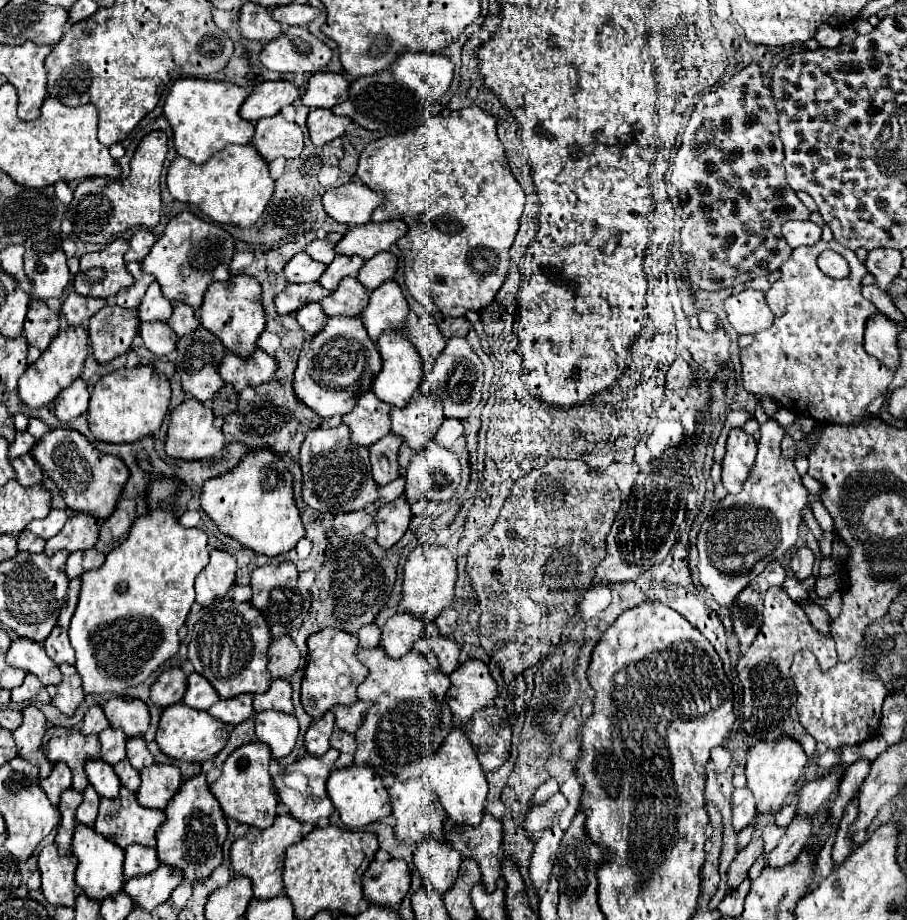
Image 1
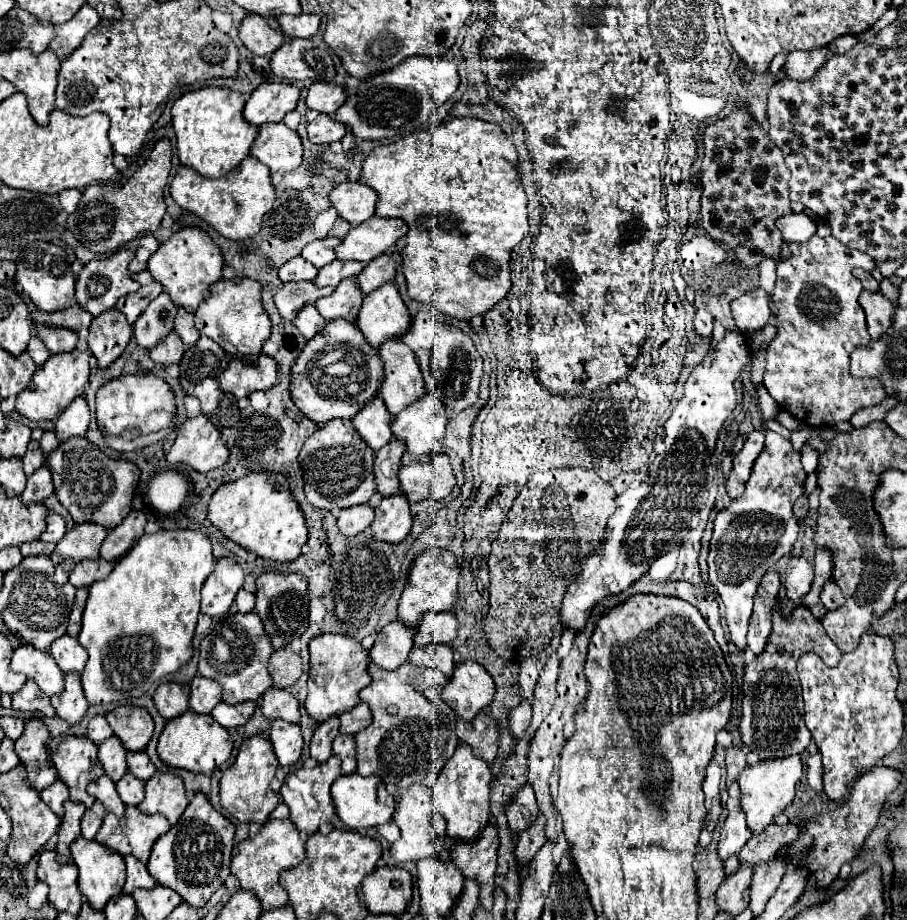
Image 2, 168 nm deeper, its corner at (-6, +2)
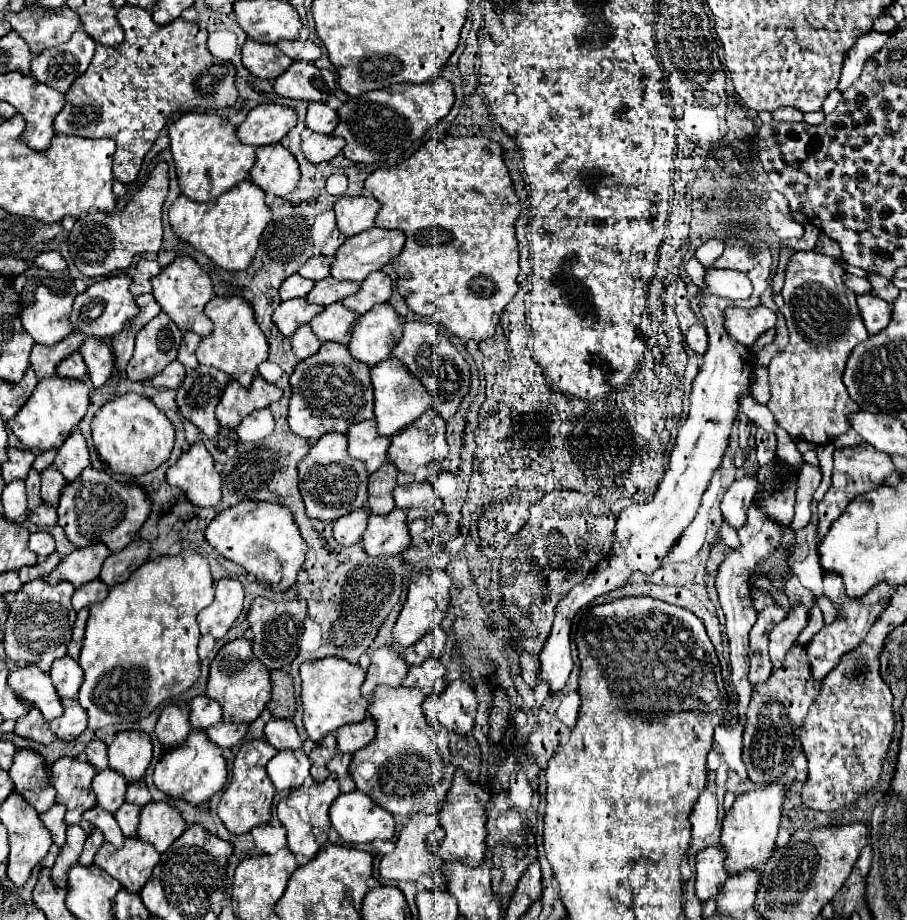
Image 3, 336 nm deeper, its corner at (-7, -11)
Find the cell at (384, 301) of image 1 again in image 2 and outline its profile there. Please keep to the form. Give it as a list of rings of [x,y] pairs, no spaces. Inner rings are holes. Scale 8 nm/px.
[[[395,283],[365,295],[357,315],[357,327],[375,349],[387,339],[401,337],[409,329],[409,323],[411,317]]]

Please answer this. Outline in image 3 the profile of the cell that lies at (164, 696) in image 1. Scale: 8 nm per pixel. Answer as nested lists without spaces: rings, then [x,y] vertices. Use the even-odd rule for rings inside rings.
[[[168,704],[162,708],[158,724],[156,724],[156,736],[166,748],[174,748],[186,740],[190,732],[188,722],[188,708]]]

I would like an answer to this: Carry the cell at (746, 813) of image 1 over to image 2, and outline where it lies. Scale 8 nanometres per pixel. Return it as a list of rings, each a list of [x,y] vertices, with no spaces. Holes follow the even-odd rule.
[[[741,811],[729,813],[721,827],[721,837],[717,843],[717,853],[725,861],[729,855],[739,853],[741,847],[749,841],[749,829],[745,829],[745,817]]]

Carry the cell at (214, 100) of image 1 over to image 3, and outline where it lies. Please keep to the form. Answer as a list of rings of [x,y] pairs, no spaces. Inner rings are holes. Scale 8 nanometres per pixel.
[[[186,112],[168,126],[168,136],[182,194],[196,202],[210,202],[246,180],[256,160],[256,148],[244,146],[236,136],[236,128],[220,114]]]

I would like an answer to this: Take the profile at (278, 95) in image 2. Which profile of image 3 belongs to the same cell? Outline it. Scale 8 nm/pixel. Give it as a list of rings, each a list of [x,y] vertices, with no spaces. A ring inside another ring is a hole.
[[[260,104],[252,108],[246,120],[238,126],[242,144],[262,146],[280,142],[298,122],[296,110],[280,104]]]

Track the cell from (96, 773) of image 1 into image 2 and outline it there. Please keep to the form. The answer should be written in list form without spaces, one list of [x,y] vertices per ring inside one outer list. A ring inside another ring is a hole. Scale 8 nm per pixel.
[[[101,775],[97,781],[93,781],[93,783],[89,785],[87,793],[93,795],[97,801],[101,801],[103,807],[105,807],[109,813],[113,813],[113,815],[117,815],[117,817],[123,817],[125,805],[123,805],[123,801],[119,799],[119,793],[117,793],[117,789],[115,789],[115,783],[109,781],[109,777]]]

